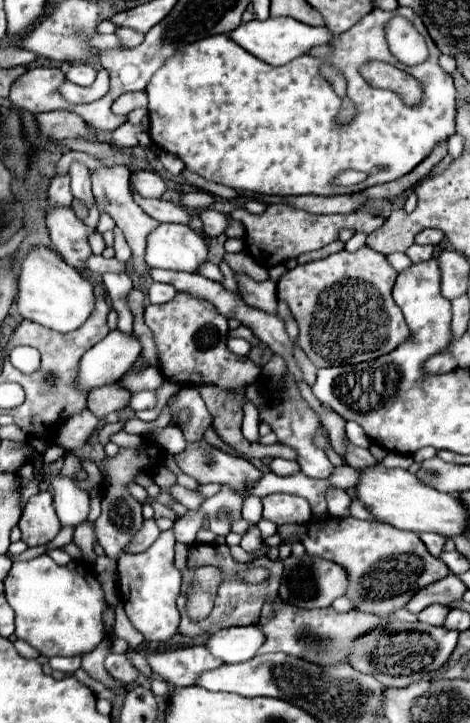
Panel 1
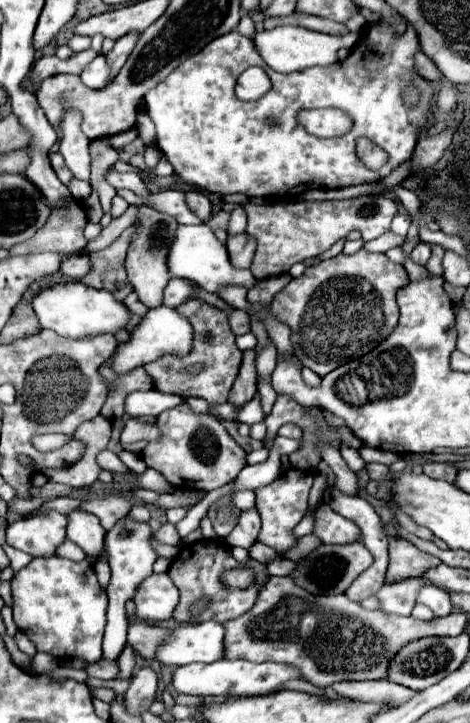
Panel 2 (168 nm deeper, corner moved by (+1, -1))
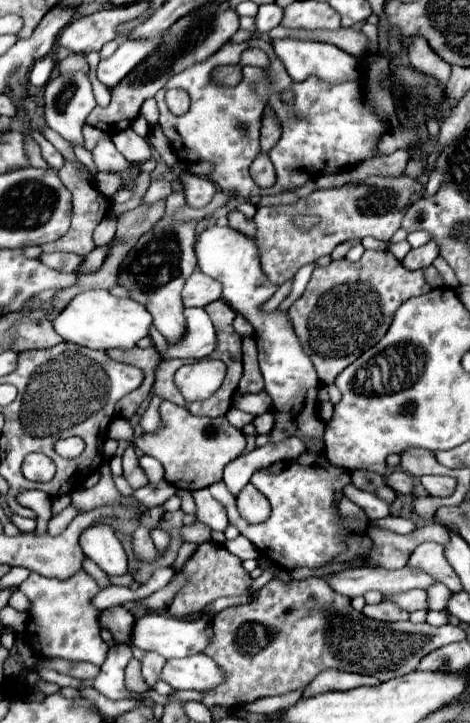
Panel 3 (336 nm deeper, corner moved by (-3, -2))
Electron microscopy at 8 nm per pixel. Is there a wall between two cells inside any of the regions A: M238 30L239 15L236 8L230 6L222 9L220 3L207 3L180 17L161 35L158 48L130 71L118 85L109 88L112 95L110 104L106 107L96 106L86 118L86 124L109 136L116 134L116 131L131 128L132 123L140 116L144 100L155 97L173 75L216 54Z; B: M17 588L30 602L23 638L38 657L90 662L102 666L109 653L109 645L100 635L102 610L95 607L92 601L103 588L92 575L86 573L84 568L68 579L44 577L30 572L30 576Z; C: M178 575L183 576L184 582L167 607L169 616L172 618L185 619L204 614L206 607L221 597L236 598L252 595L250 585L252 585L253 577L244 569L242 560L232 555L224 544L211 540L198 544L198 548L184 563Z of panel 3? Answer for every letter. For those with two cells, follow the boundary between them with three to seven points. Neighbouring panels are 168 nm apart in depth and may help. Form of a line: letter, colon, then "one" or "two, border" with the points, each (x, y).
A: one
B: one
C: one

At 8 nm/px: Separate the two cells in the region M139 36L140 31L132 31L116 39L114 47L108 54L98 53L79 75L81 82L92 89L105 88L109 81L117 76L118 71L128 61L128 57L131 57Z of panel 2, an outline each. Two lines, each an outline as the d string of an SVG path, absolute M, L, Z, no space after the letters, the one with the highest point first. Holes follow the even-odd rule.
M132 31L129 34L125 34L122 38L115 40L114 47L106 55L107 63L111 69L111 77L109 81L112 81L118 74L118 71L124 66L124 63L128 61L128 57L131 57L132 51L139 40L140 31Z
M101 52L84 67L83 72L79 75L81 82L92 89L105 88L109 83L109 77L111 77L111 69L106 55Z

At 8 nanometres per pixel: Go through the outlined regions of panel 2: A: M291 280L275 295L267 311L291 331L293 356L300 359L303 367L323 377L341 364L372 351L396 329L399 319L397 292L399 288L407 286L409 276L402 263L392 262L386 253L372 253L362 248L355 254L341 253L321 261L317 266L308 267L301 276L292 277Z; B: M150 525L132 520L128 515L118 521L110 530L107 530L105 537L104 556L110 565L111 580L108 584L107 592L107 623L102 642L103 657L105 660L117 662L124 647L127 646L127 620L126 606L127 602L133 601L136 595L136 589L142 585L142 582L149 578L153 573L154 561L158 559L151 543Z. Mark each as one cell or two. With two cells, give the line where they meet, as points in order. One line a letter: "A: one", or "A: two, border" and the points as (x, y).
A: one
B: one

